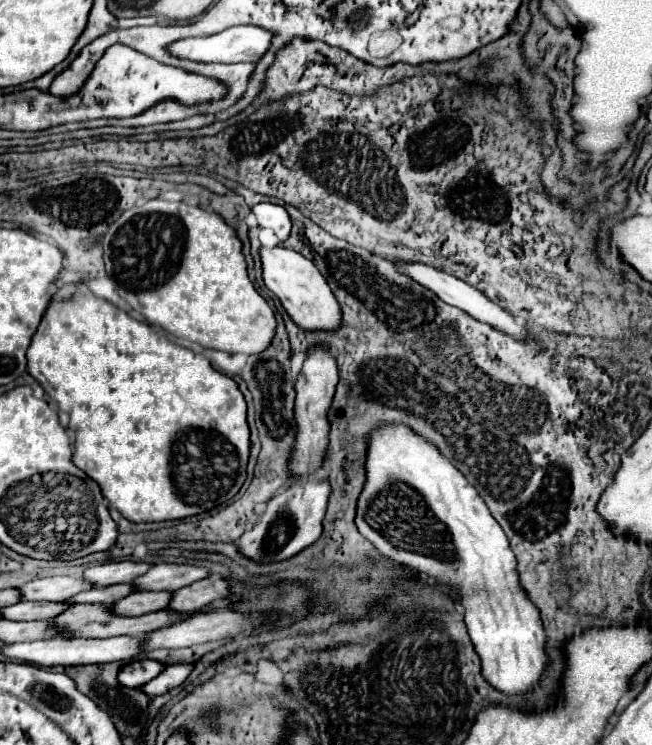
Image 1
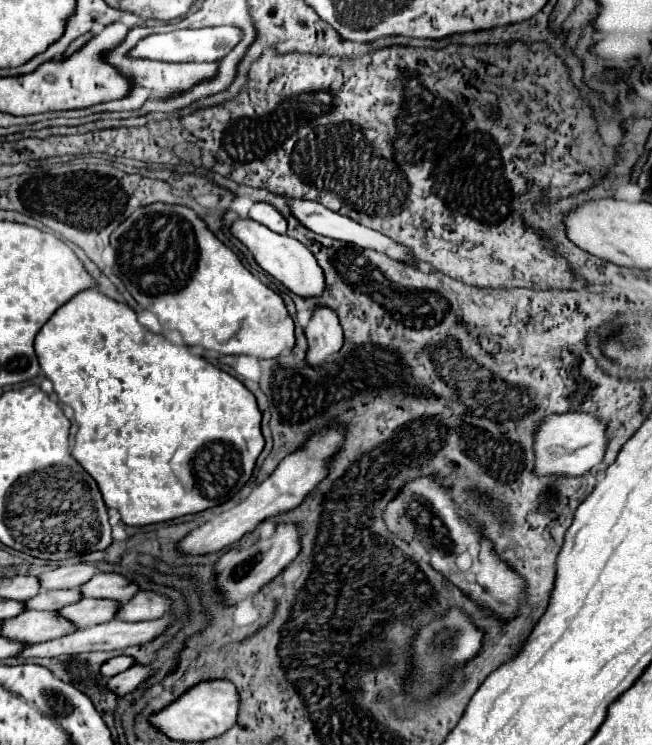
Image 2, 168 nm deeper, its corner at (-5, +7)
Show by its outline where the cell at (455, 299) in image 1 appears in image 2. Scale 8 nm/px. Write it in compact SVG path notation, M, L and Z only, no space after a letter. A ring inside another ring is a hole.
M288 200L290 204L290 210L292 214L312 232L316 234L322 234L322 236L330 236L334 240L344 240L344 242L352 242L352 244L358 244L362 248L374 248L376 252L382 252L386 256L392 256L392 260L398 260L402 264L414 264L418 266L418 260L414 260L414 256L410 256L410 250L408 248L402 248L402 244L394 244L394 240L390 240L388 236L382 236L380 232L374 232L354 220L350 220L348 216L340 216L328 208L324 208L322 204L318 202L308 202L308 200Z

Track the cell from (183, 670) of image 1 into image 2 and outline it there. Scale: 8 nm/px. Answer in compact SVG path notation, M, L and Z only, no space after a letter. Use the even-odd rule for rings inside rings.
M136 664L136 666L128 668L126 672L120 672L118 676L114 676L114 678L110 680L110 688L116 690L116 694L124 696L124 694L128 694L128 692L138 690L138 688L140 688L146 680L150 680L154 674L156 674L154 668Z

